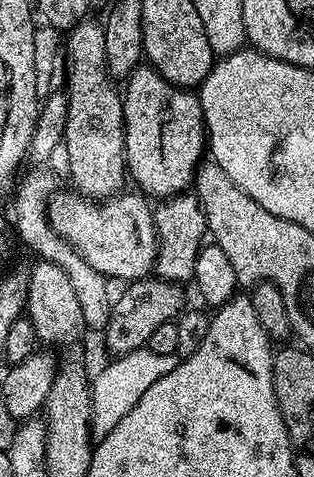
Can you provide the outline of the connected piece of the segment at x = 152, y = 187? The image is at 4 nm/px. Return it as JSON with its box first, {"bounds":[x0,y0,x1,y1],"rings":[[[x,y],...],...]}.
{"bounds":[122,65,208,201],"rings":[[[140,65],[131,70],[125,80],[127,92],[122,92],[123,100],[123,132],[125,133],[125,149],[127,150],[127,169],[133,183],[144,196],[162,201],[172,195],[184,194],[194,184],[195,172],[204,162],[208,150],[207,126],[203,120],[203,110],[198,94],[186,87],[173,85],[153,66]]]}

